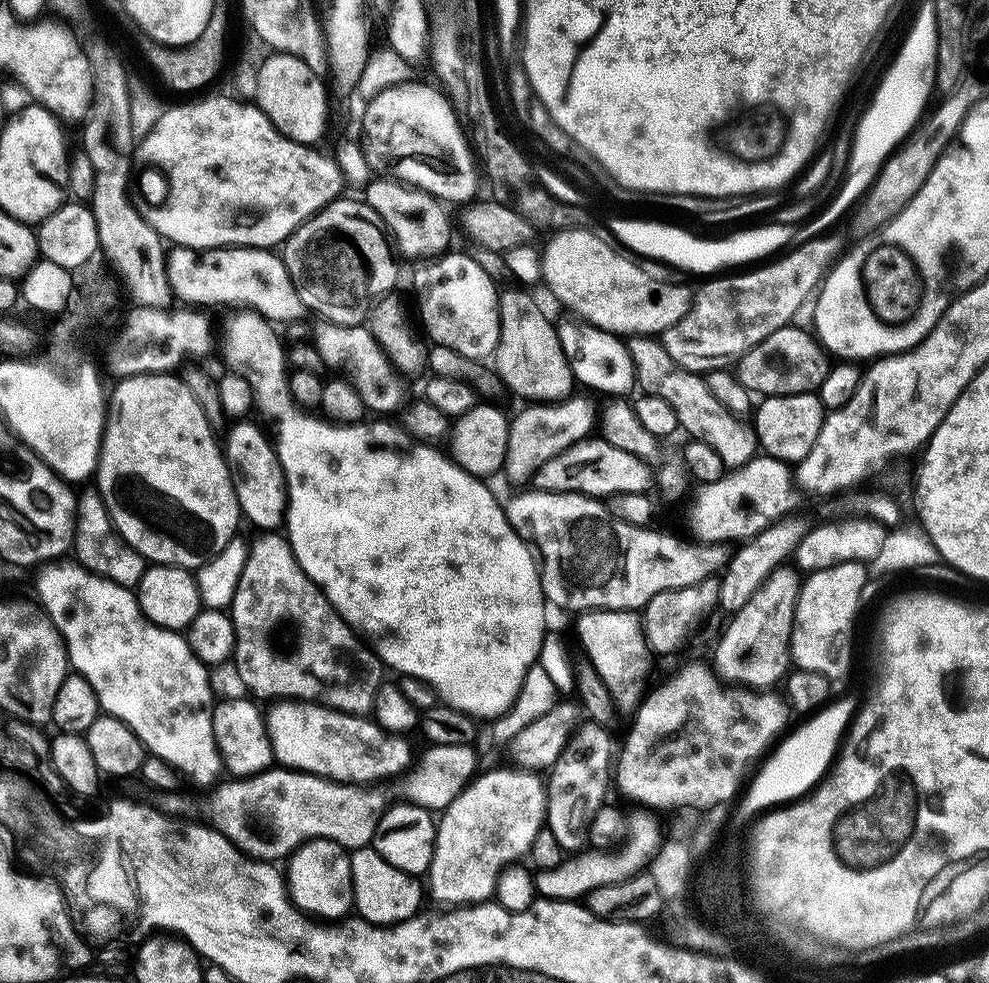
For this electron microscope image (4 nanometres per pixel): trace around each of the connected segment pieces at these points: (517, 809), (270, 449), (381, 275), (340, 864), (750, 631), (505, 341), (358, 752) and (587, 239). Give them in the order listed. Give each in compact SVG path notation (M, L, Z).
M519 766L481 771L438 816L434 858L426 873L426 892L442 906L491 901L500 875L529 855L548 818L548 790L537 773Z
M236 422L228 432L228 437L223 437L222 451L224 461L228 463L228 468L234 473L234 483L236 485L236 497L240 503L240 510L245 521L248 520L258 530L276 530L285 523L288 511L288 487L284 481L284 471L278 462L278 454L269 437L260 433L260 428L256 424L244 424L248 422Z
M344 199L333 200L322 211L316 212L293 230L292 235L282 245L282 259L294 282L294 290L298 298L302 298L309 313L317 312L319 319L329 324L360 326L369 319L373 305L396 288L394 286L400 276L400 268L396 265L398 256L390 243L390 236L382 218L378 218L375 210L365 204L363 199Z
M308 840L287 857L287 864L288 894L301 912L324 922L340 922L349 915L348 911L353 911L352 858L349 849L329 840Z
M795 567L775 568L764 579L762 586L754 590L750 602L731 613L729 620L732 621L725 626L716 644L714 671L721 680L752 690L768 690L787 677L790 671L792 623L801 583L801 573Z
M520 286L503 289L498 302L500 337L494 353L495 375L516 396L525 396L528 402L555 402L573 395L574 379L571 366L559 342L557 325L548 321L531 291Z
M287 700L267 709L268 737L277 765L337 780L340 784L372 786L376 780L407 773L413 767L412 748L405 737L389 734L367 715L351 716L315 702Z
M565 228L563 232L549 235L540 261L543 283L548 283L549 290L570 311L577 312L575 315L581 321L621 338L655 337L674 326L692 308L692 288L651 276L643 263L625 254L611 239L603 240L592 231Z

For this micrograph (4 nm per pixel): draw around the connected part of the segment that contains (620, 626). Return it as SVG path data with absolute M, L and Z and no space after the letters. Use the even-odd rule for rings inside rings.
M581 611L575 618L576 636L584 647L587 663L598 670L602 682L614 694L632 688L648 672L650 649L644 637L644 621L639 611Z

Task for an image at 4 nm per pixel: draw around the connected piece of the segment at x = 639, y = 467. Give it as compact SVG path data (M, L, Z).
M589 438L585 440L582 445L582 451L584 451L584 453L582 453L581 456L572 456L576 454L565 454L562 456L557 456L555 460L546 462L546 466L540 469L538 473L538 480L541 480L541 482L544 483L541 485L546 486L547 491L549 492L576 492L593 498L605 498L604 496L608 496L607 498L615 498L618 496L625 496L626 494L638 494L639 492L647 493L649 491L648 487L650 489L653 487L654 474L645 461L638 459L634 454L630 454L626 450L618 450L618 446L610 446L603 440L603 438Z

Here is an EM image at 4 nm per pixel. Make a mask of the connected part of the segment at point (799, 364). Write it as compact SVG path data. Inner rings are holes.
M787 326L776 330L774 334L763 338L756 346L739 357L740 365L734 368L734 375L742 382L742 386L748 388L749 392L759 394L761 397L789 396L790 394L816 392L822 386L830 367L829 353L825 351L819 339L811 331L803 332L802 329L794 327Z

